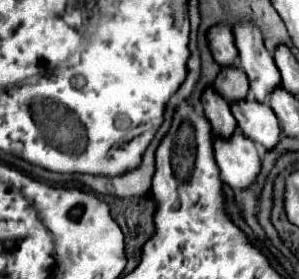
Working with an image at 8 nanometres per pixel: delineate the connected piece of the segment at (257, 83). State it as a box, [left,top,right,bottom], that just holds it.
[233,23,281,105]

